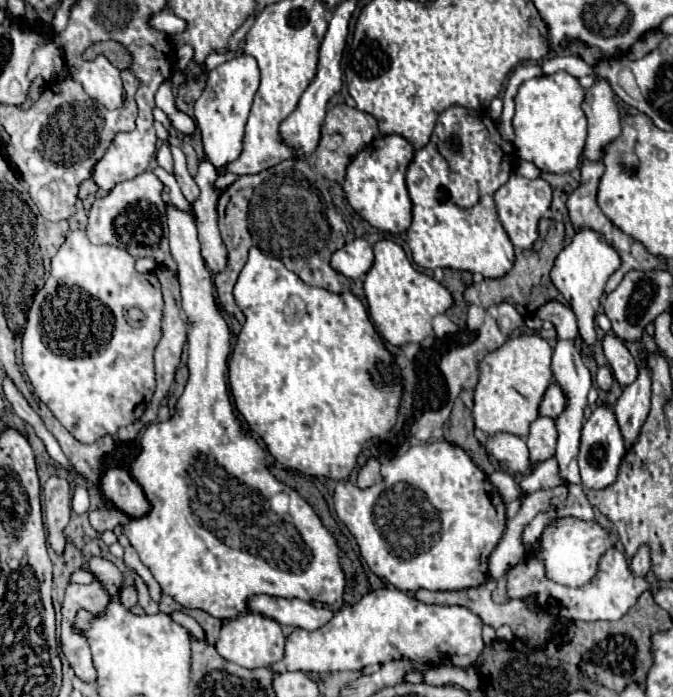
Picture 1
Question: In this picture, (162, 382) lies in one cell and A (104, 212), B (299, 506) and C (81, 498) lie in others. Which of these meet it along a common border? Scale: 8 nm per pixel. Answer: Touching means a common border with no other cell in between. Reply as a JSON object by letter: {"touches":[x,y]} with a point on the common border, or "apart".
{"A":{"touches":[167,267]},"B":{"touches":[181,306]},"C":"apart"}

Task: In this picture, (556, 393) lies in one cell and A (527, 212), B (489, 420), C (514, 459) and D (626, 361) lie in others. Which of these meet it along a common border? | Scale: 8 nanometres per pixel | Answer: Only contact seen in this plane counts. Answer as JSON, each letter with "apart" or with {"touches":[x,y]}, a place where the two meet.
{"A":"apart","B":{"touches":[542,397]},"C":"apart","D":"apart"}

